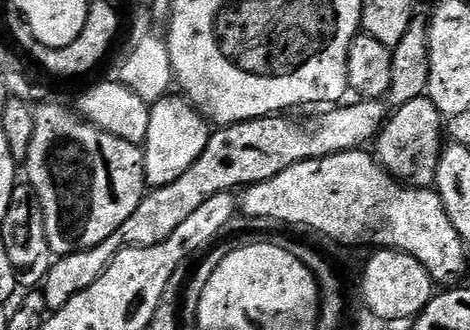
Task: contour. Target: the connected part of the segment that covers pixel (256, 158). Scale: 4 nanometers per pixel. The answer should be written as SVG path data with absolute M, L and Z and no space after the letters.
M417 25L408 28L406 40L400 47L400 57L396 56L392 60L390 91L384 100L354 100L351 106L338 104L323 109L326 110L323 114L306 118L303 122L290 118L294 116L271 116L254 118L250 122L231 122L215 129L196 164L192 164L184 176L172 180L172 184L147 189L136 212L132 212L132 216L128 216L128 220L124 220L124 224L120 224L120 228L116 228L108 240L96 244L96 248L64 254L51 261L50 271L40 287L47 311L64 308L64 304L68 304L76 292L84 292L84 288L100 280L108 264L126 247L151 246L168 240L168 236L172 236L172 232L176 232L176 228L180 228L180 224L184 224L184 220L188 220L188 216L192 216L192 212L196 212L204 200L272 180L272 176L284 172L284 168L292 168L292 164L297 162L323 158L345 150L357 150L373 143L392 108L408 104L408 100L416 100L426 94L430 79L429 65L410 66L402 74L402 58L406 62L418 62L421 58L423 61L424 46L418 43L418 29Z

